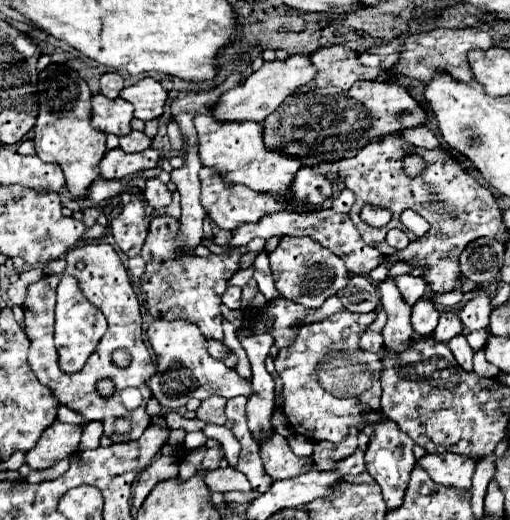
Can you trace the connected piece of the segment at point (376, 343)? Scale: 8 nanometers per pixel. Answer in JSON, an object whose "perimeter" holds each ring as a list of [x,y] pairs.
{"perimeter":[[[365,331],[359,339],[359,347],[363,351],[371,351],[371,353],[379,353],[381,347],[383,347],[383,337],[377,333],[371,333],[371,331]]]}

